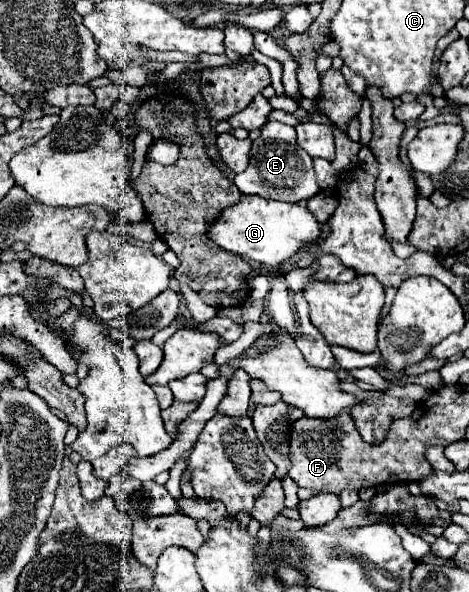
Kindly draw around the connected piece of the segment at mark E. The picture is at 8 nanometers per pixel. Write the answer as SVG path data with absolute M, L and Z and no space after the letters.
M268 122L262 126L260 138L252 142L250 164L244 172L236 174L234 184L242 194L256 194L284 202L308 200L320 192L310 154L304 154L304 150L300 150L300 146L296 144L294 128L280 122Z

